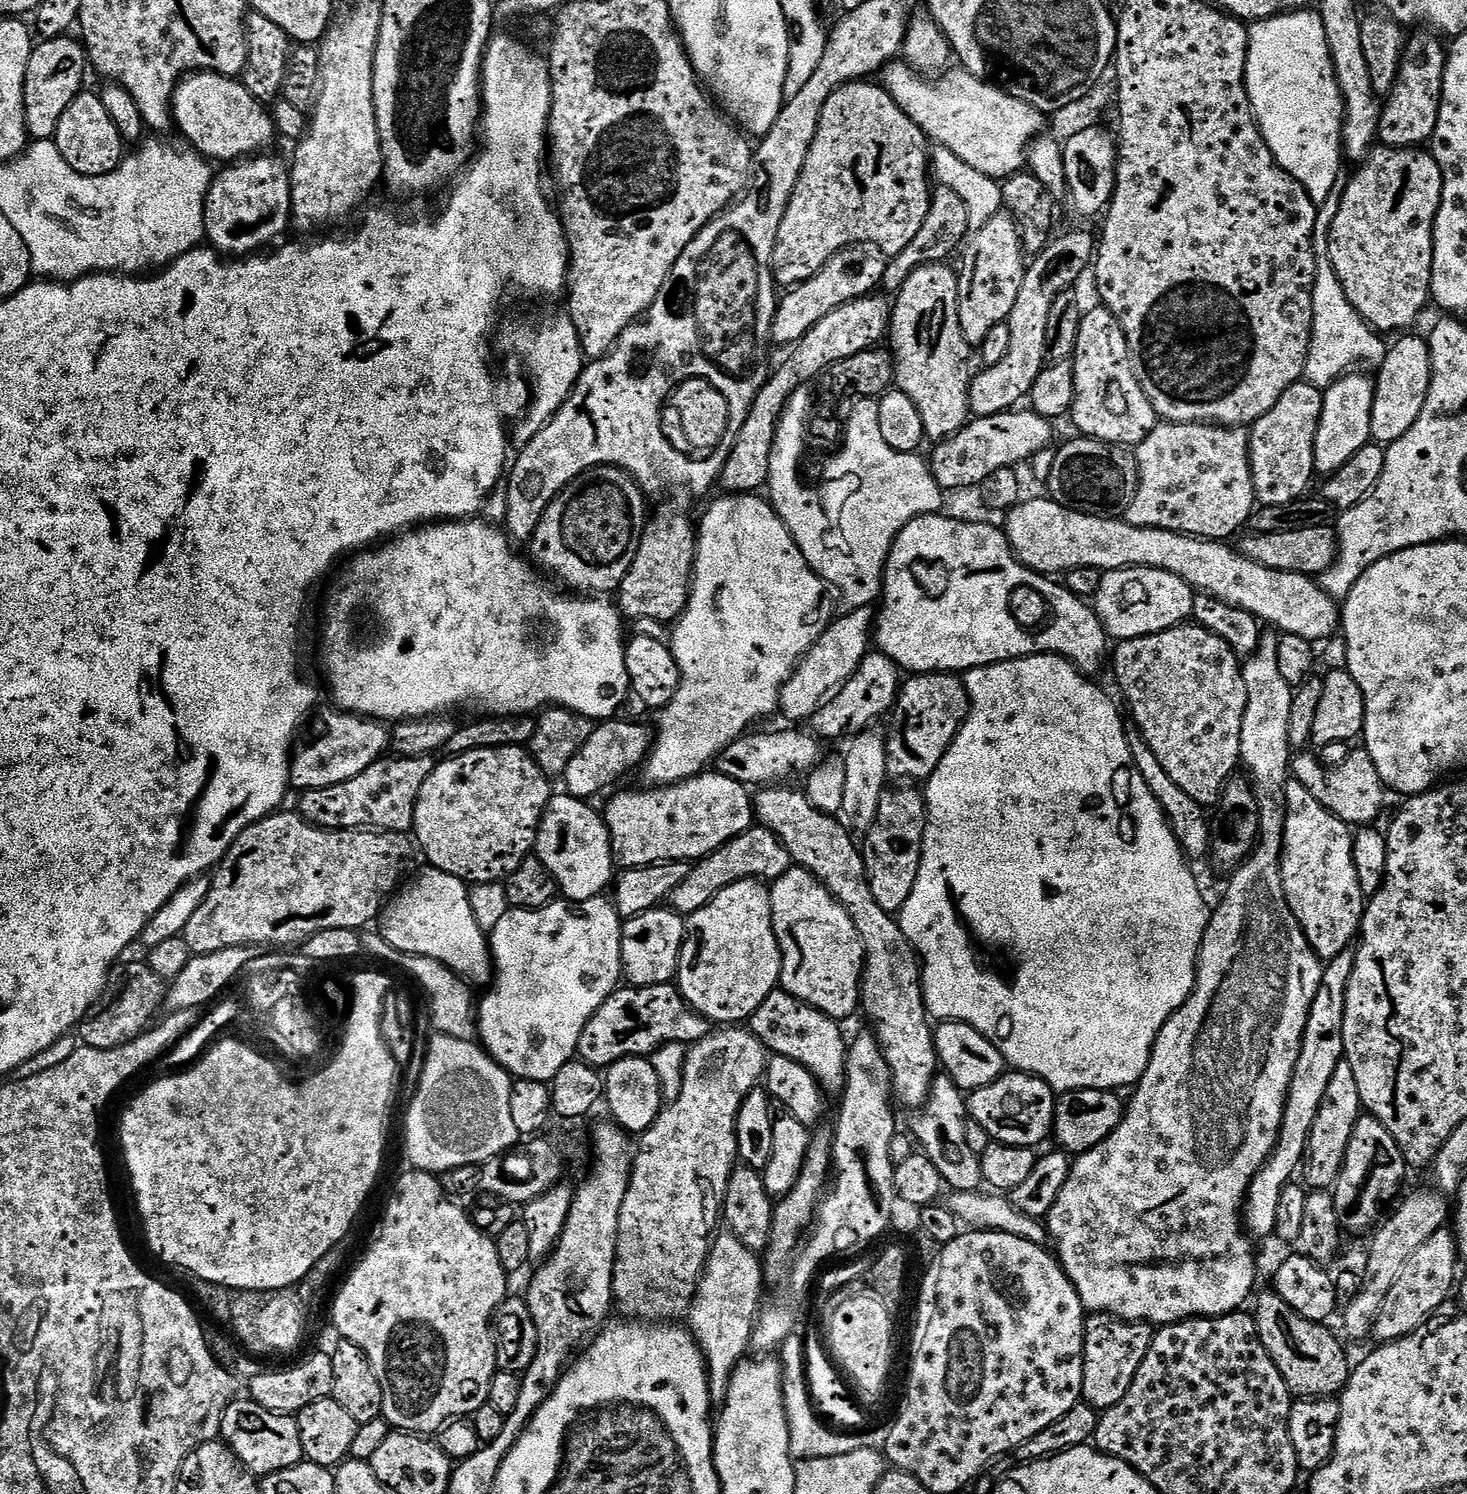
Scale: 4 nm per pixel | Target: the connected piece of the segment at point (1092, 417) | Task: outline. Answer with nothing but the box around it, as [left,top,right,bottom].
[1070,306,1158,446]

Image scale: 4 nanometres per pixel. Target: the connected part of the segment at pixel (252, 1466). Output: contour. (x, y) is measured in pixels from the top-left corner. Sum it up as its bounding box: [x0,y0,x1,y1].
[220,1398,304,1478]

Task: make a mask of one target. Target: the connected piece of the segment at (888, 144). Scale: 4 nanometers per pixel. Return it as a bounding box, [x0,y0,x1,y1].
[772,82,932,286]

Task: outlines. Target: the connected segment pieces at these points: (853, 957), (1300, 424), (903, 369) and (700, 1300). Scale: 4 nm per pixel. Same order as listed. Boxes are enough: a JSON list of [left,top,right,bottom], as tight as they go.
[[771,866,864,1022],[1248,382,1324,506],[886,263,974,442],[686,1231,766,1401]]

